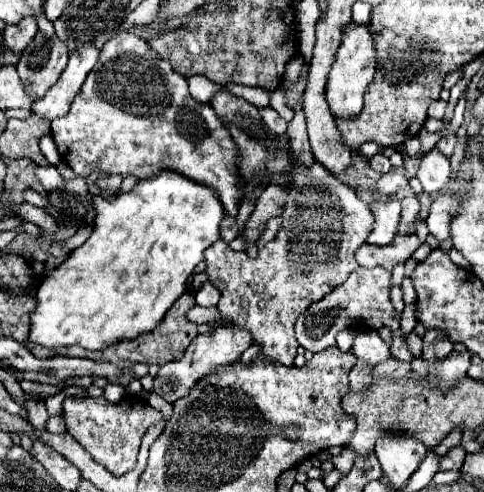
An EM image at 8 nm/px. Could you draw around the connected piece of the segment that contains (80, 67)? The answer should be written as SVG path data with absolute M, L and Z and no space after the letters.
M93 43L81 45L81 49L75 49L69 55L69 63L59 77L59 81L45 93L43 99L33 103L33 113L41 115L45 119L61 117L69 111L69 105L73 103L73 97L79 93L81 85L85 83L85 77L99 61L99 49Z

